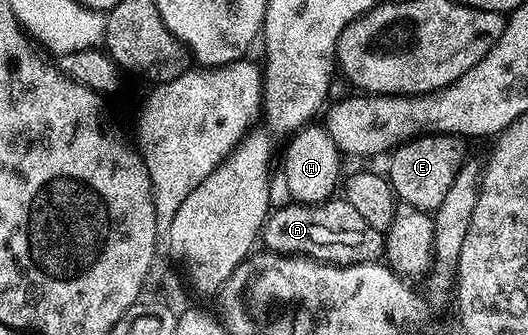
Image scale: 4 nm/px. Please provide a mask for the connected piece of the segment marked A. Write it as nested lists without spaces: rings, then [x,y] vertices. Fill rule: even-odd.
[[[331,198],[323,204],[293,202],[273,209],[262,227],[260,244],[279,256],[307,257],[332,265],[372,263],[384,252],[383,233],[372,230],[368,221],[344,198]]]

